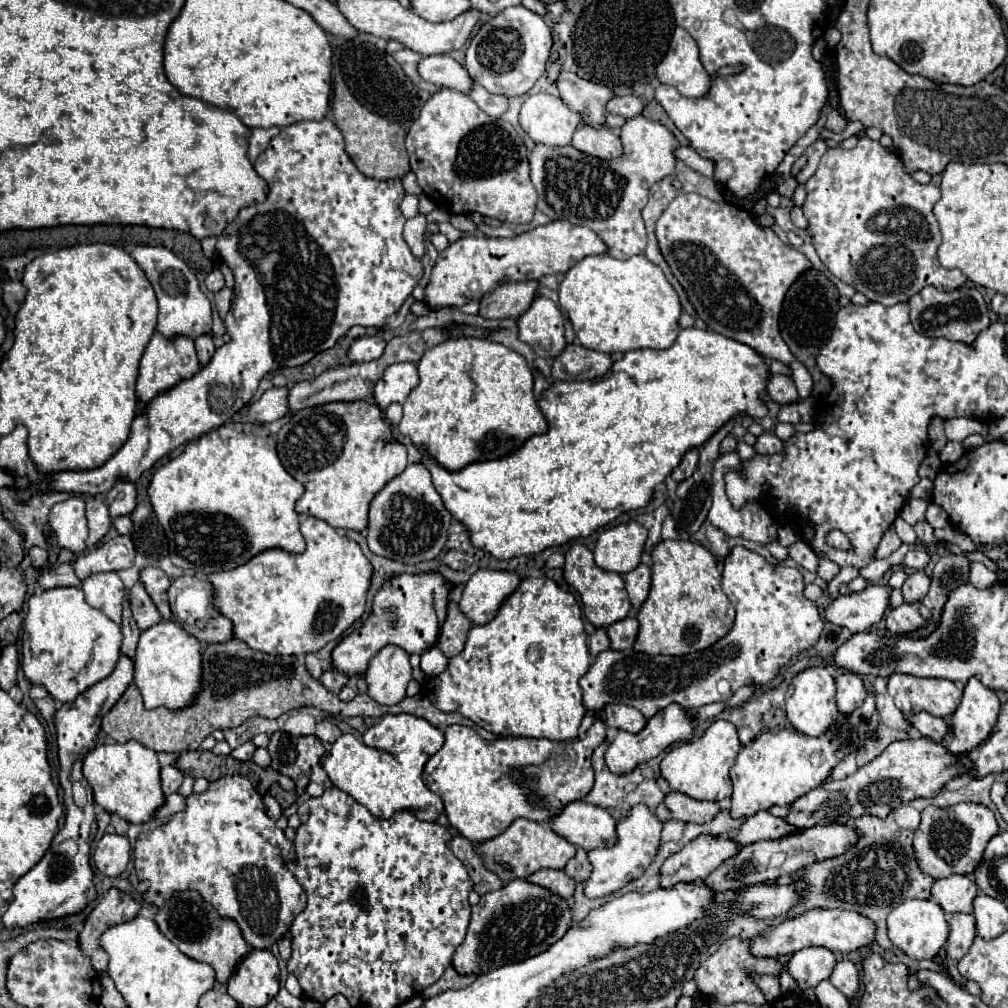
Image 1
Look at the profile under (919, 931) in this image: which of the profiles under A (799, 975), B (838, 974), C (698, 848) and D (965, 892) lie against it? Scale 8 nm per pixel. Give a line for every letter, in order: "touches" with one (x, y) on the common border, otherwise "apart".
A: apart
B: apart
C: apart
D: touches (939, 906)

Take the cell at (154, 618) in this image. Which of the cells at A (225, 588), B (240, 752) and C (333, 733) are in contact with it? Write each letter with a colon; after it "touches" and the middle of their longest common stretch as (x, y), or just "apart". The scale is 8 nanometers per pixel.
A: apart
B: apart
C: apart

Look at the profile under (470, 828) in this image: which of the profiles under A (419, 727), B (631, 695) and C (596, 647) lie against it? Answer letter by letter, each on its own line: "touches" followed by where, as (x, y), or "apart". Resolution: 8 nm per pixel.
A: touches (423, 771)
B: touches (595, 715)
C: apart

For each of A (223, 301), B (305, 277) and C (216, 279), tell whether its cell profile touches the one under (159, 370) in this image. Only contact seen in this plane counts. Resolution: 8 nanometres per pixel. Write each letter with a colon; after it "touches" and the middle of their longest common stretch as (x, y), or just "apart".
A: apart
B: touches (171, 387)
C: apart

